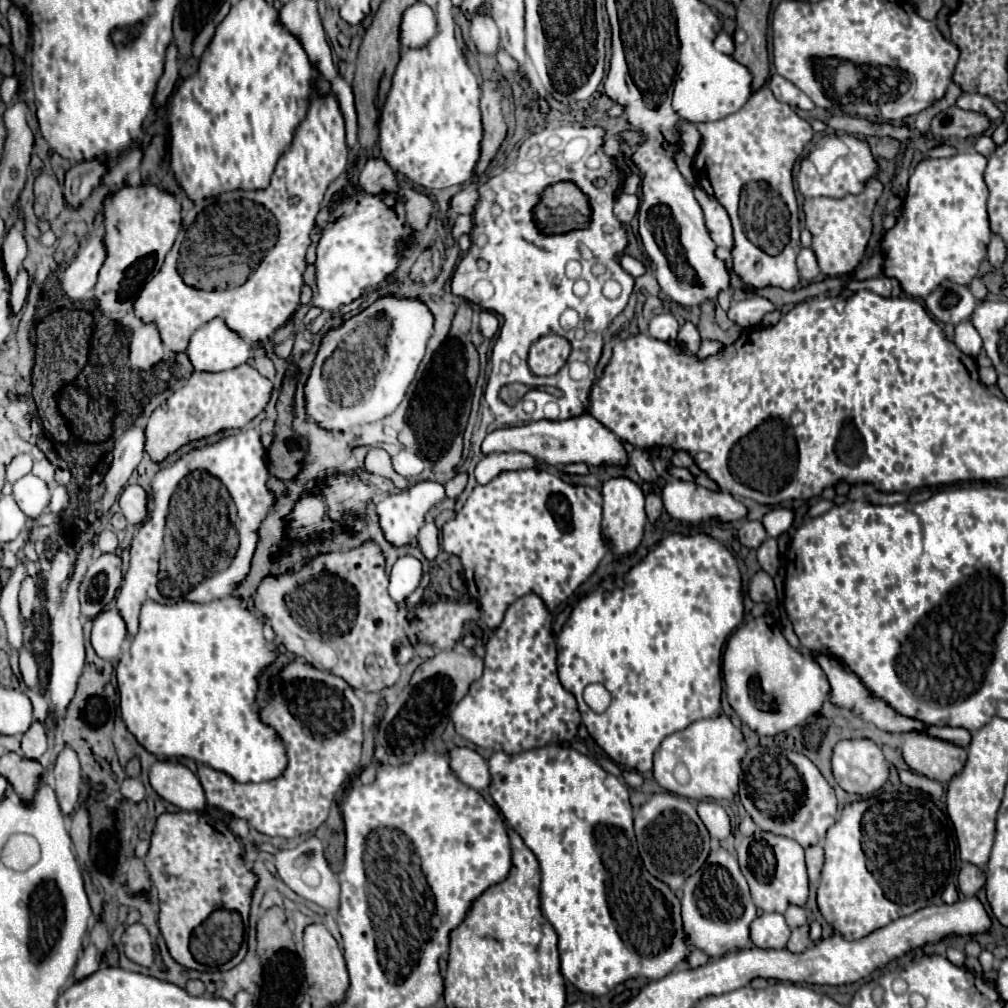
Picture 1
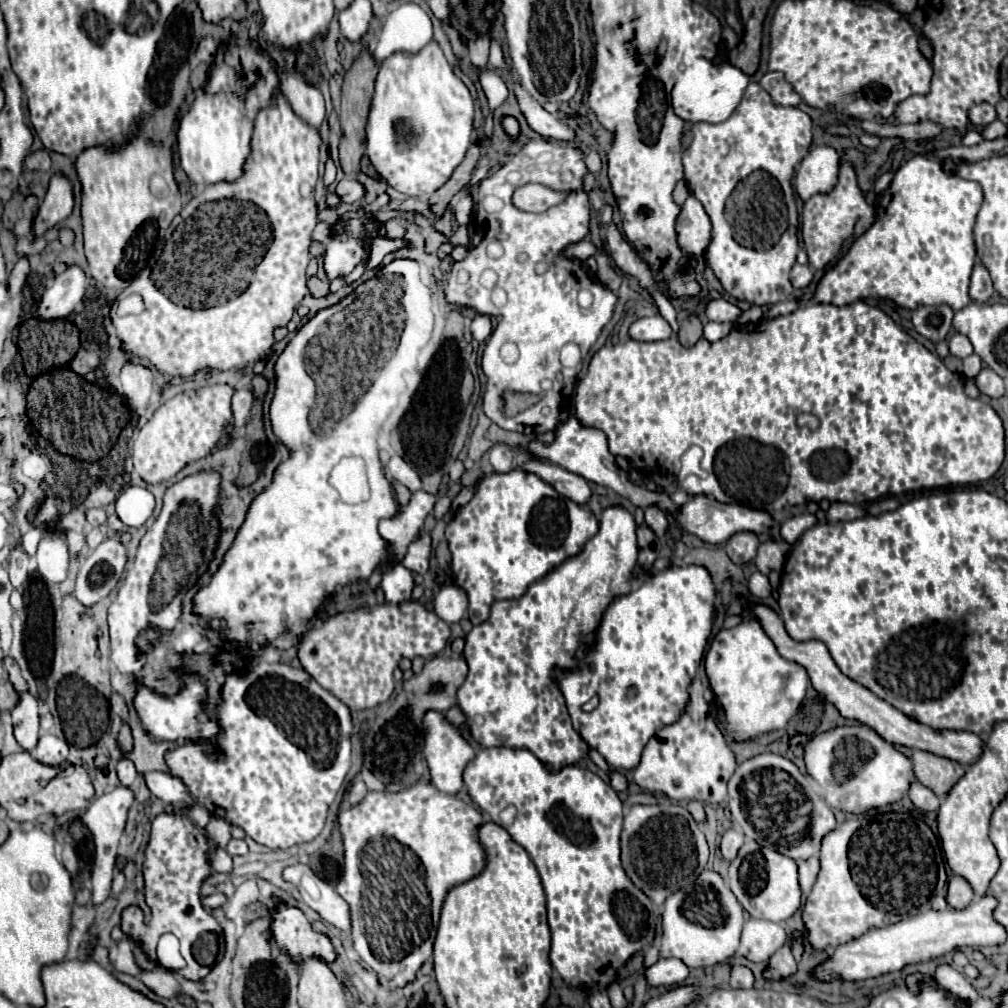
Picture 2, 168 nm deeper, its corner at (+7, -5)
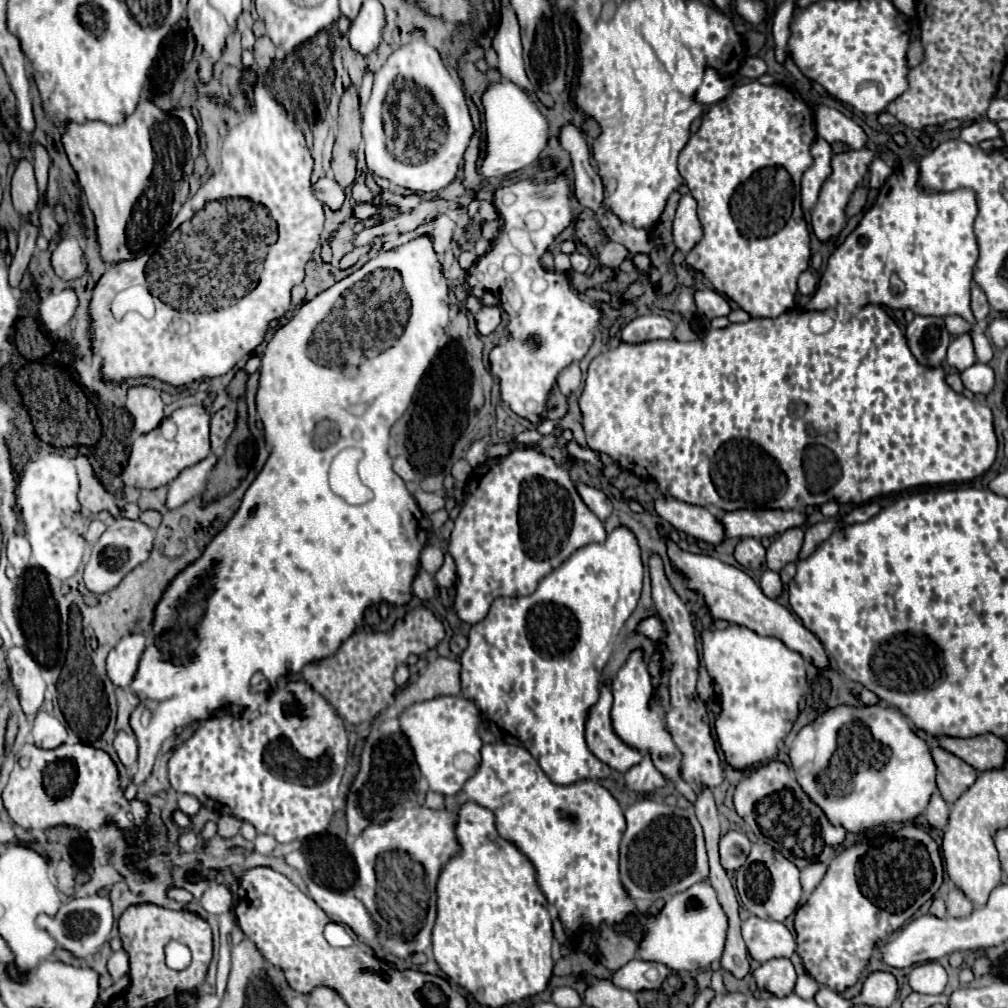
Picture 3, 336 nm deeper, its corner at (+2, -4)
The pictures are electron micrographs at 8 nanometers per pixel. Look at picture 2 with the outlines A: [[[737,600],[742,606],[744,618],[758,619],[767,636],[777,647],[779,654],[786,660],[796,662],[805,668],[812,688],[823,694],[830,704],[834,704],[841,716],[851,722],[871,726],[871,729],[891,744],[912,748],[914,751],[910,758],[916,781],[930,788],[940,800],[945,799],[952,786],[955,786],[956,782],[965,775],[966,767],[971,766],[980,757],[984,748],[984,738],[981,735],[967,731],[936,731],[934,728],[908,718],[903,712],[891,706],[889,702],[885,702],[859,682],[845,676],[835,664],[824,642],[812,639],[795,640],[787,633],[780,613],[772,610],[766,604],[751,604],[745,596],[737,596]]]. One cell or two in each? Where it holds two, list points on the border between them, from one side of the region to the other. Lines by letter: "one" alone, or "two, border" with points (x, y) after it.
A: two, border (913, 749), (924, 749), (937, 755), (954, 759), (965, 767)

